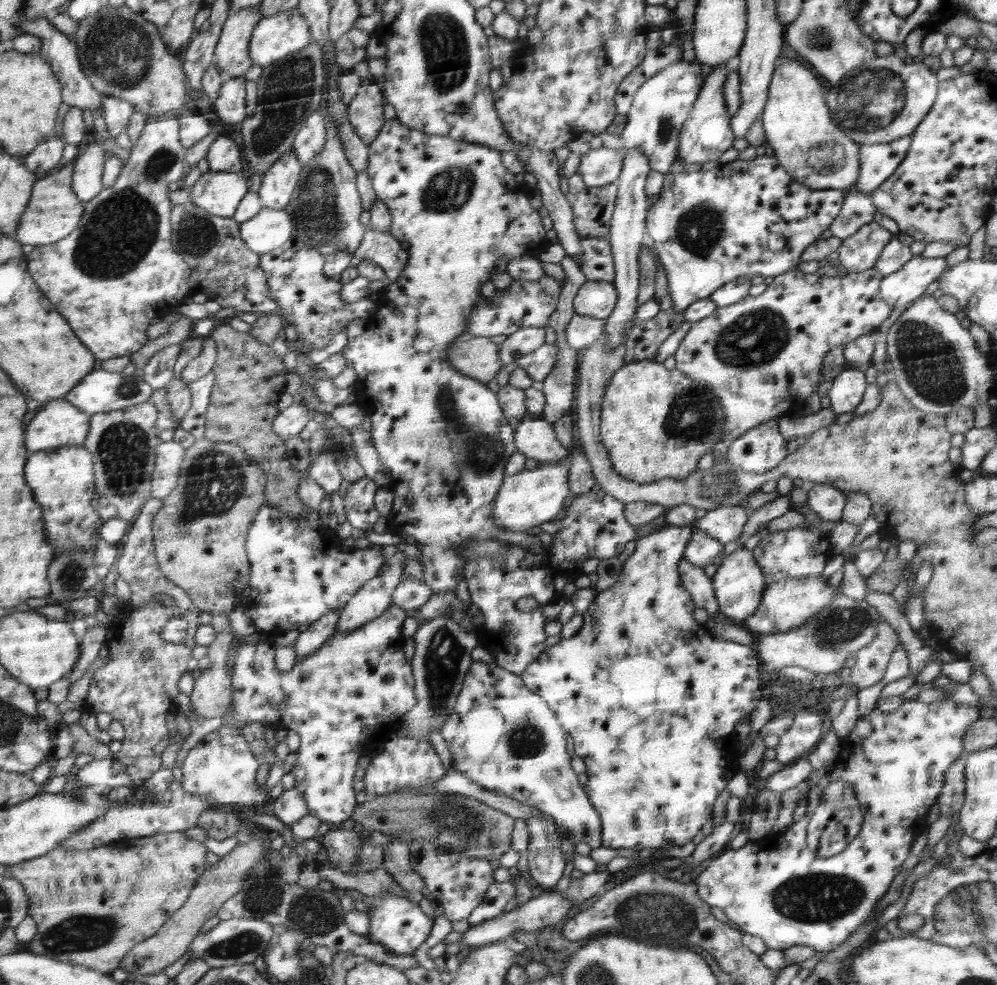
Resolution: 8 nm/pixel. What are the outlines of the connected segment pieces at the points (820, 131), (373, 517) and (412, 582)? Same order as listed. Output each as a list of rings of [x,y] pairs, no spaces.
[[[786,59],[773,74],[765,110],[754,120],[746,140],[754,147],[766,140],[778,162],[793,175],[794,180],[804,186],[812,190],[834,189],[844,192],[842,208],[828,228],[832,236],[844,240],[874,220],[877,207],[871,195],[856,191],[861,170],[861,145],[850,138],[851,131],[846,132],[835,113],[830,110],[830,98],[826,98],[826,82],[822,82],[822,78],[818,78],[810,66]]]
[[[368,477],[356,482],[342,480],[338,493],[344,499],[346,520],[353,528],[363,531],[373,530],[380,520],[380,512],[375,507],[375,493],[379,486]]]
[[[405,576],[400,584],[394,588],[392,603],[400,610],[417,610],[425,606],[428,598],[432,595],[432,589],[420,579],[412,576]]]

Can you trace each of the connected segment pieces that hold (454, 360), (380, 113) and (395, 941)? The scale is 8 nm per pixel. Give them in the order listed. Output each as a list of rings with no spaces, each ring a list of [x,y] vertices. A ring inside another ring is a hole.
[[[464,332],[446,351],[446,360],[462,374],[488,383],[504,368],[498,349],[499,345],[490,337],[469,336]]]
[[[360,85],[357,94],[347,106],[348,120],[356,136],[367,145],[372,144],[385,126],[382,85]]]
[[[380,893],[374,897],[363,895],[363,902],[370,909],[367,913],[370,931],[366,938],[369,942],[380,944],[390,955],[412,957],[414,950],[432,932],[434,920],[428,914],[424,914],[424,908],[420,908],[420,904],[411,902],[406,896],[392,893]]]

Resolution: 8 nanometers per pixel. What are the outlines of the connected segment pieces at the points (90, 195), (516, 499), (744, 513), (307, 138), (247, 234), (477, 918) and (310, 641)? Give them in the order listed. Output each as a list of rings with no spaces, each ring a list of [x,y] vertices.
[[[90,144],[78,155],[74,190],[82,203],[94,201],[105,189],[106,161],[106,148],[102,144]]]
[[[567,461],[560,463],[538,464],[537,468],[524,470],[512,477],[506,477],[494,499],[494,508],[490,518],[494,525],[508,532],[528,532],[543,522],[554,518],[568,496],[568,468]]]
[[[740,505],[722,506],[709,510],[702,518],[695,519],[694,530],[703,531],[709,538],[722,544],[737,541],[745,531],[752,513]]]
[[[316,110],[314,114],[310,114],[306,118],[294,137],[293,151],[296,153],[298,161],[302,162],[302,166],[306,166],[308,161],[312,161],[312,158],[318,156],[324,143],[326,143],[325,118],[323,111]]]
[[[262,207],[258,214],[242,223],[241,228],[246,246],[259,255],[270,252],[295,238],[292,220],[285,209]]]
[[[514,881],[492,884],[486,892],[484,899],[473,909],[467,917],[471,925],[494,918],[503,913],[504,907],[515,896],[516,888]]]
[[[330,610],[326,612],[322,618],[318,618],[316,622],[310,623],[306,631],[299,634],[296,646],[296,662],[308,658],[310,652],[314,652],[316,648],[320,648],[322,644],[328,642],[328,638],[335,634],[336,623],[338,623],[338,611]]]

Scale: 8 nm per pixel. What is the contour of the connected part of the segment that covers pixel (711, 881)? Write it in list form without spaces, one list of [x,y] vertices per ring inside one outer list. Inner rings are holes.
[[[916,698],[910,701],[904,701],[898,709],[882,714],[882,711],[876,710],[876,708],[870,712],[870,714],[864,714],[859,717],[853,730],[844,738],[841,739],[841,748],[832,768],[826,776],[822,777],[814,788],[812,788],[807,796],[808,806],[805,815],[794,822],[788,831],[783,832],[775,837],[775,839],[766,845],[759,844],[758,841],[752,843],[746,843],[738,850],[730,849],[724,851],[721,856],[717,858],[711,858],[708,862],[708,866],[702,874],[695,880],[699,898],[710,907],[716,907],[722,909],[726,918],[734,922],[738,926],[738,930],[743,933],[747,933],[756,937],[759,937],[767,946],[768,949],[784,951],[795,945],[805,945],[814,948],[815,952],[823,951],[825,954],[829,954],[832,950],[835,950],[838,946],[842,945],[842,942],[848,941],[850,937],[858,928],[862,928],[862,925],[866,924],[866,921],[873,916],[875,906],[885,897],[886,892],[890,889],[890,882],[896,880],[896,874],[898,874],[898,866],[902,866],[902,862],[906,860],[908,856],[908,850],[912,846],[912,842],[923,829],[920,824],[912,824],[912,822],[922,822],[922,818],[926,816],[926,812],[930,808],[926,806],[932,806],[936,804],[936,798],[940,796],[942,792],[942,786],[944,786],[944,780],[946,780],[946,772],[948,768],[960,758],[960,755],[964,753],[964,745],[966,730],[969,730],[972,722],[978,721],[979,708],[972,708],[966,704],[956,703],[952,700],[946,701],[934,701],[931,703],[919,702]],[[844,781],[848,782],[852,786],[857,795],[857,800],[861,804],[862,814],[865,815],[866,822],[861,826],[861,832],[857,834],[858,838],[854,838],[850,846],[850,850],[844,850],[842,854],[837,854],[836,857],[830,858],[818,858],[808,846],[808,826],[809,821],[812,820],[813,813],[817,810],[818,802],[823,798],[823,792],[826,786],[832,782]]]

